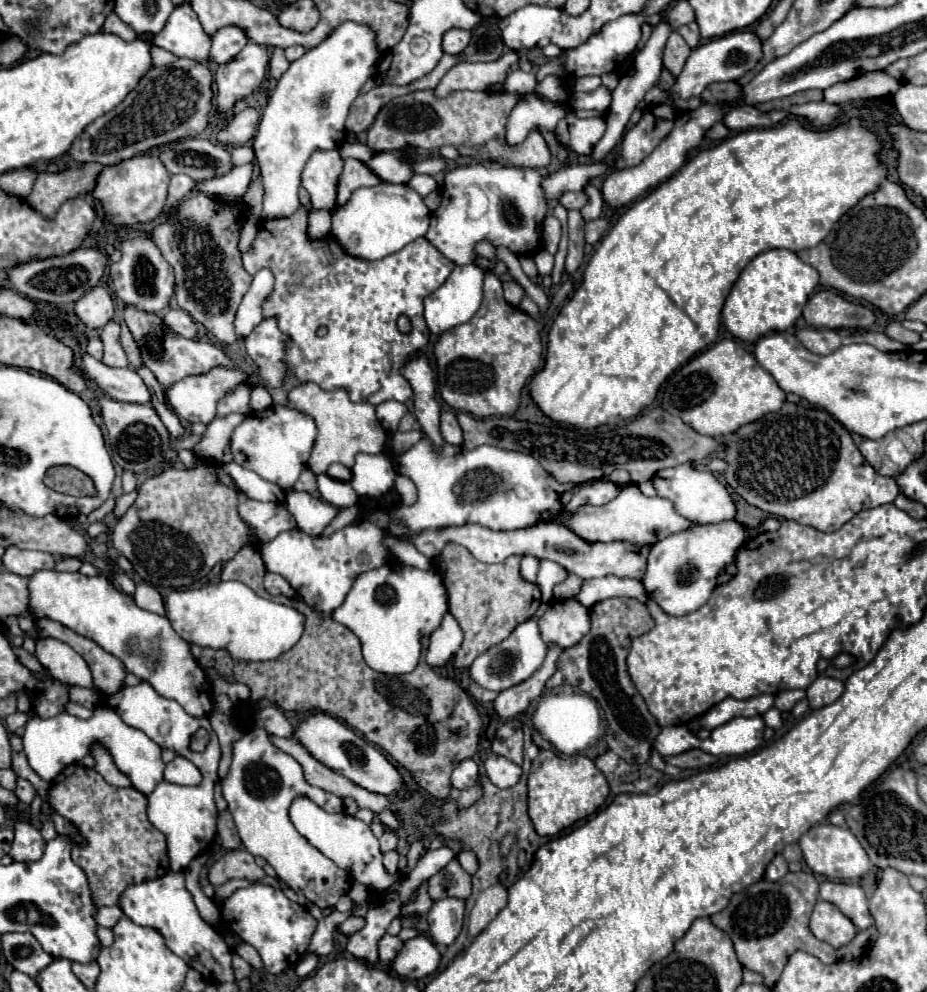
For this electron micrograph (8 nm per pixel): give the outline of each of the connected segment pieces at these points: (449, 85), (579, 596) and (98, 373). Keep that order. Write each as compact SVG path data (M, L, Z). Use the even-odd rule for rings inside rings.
M514 51L502 55L498 61L492 63L458 63L448 71L446 79L442 85L446 85L446 91L450 93L452 89L474 89L474 91L484 91L488 85L494 83L504 83L506 71L518 63L518 55Z
M606 575L600 579L584 579L582 589L576 593L576 601L580 601L584 607L592 607L600 601L612 599L612 597L634 597L642 603L646 603L648 595L640 581L636 579L620 579L616 575Z
M82 355L82 371L110 399L126 403L150 403L150 391L140 375L130 367L108 367L92 355Z

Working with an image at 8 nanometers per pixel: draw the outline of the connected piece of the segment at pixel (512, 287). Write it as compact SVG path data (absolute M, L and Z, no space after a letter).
M512 279L510 281L504 281L504 297L506 297L506 301L510 305L518 307L520 301L522 301L522 297L524 297L524 289L516 281L512 281Z

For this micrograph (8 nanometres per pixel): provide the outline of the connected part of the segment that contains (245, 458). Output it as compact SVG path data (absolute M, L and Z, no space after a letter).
M272 405L264 411L250 413L246 421L234 429L232 455L238 465L256 471L262 479L272 481L288 491L298 481L302 469L306 469L314 439L316 423L312 421L312 417L288 407Z

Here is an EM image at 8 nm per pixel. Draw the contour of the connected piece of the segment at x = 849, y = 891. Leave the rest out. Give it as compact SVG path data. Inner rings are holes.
M824 881L824 883L820 883L820 897L824 901L834 903L848 919L852 919L852 923L858 929L866 929L874 923L874 919L868 911L866 893L862 891L860 885Z

